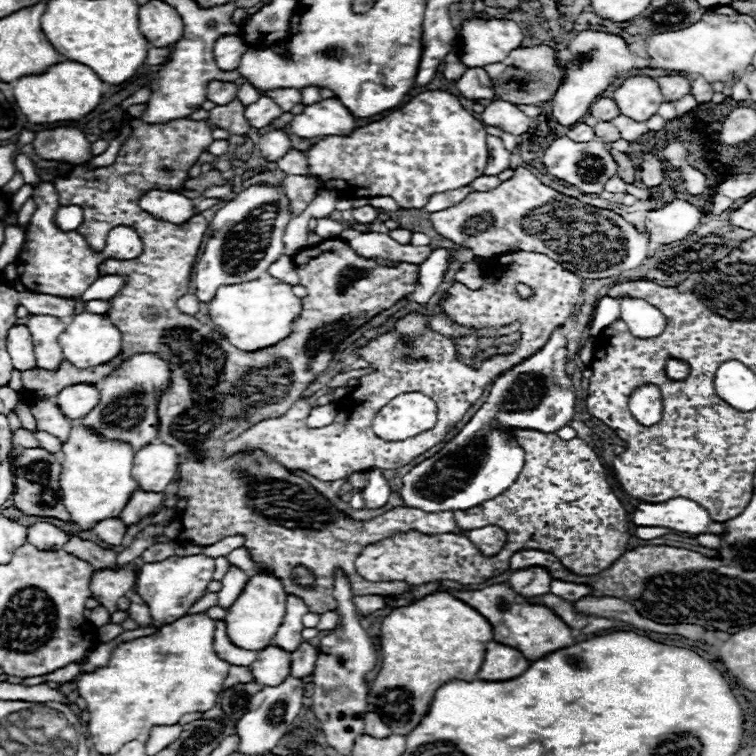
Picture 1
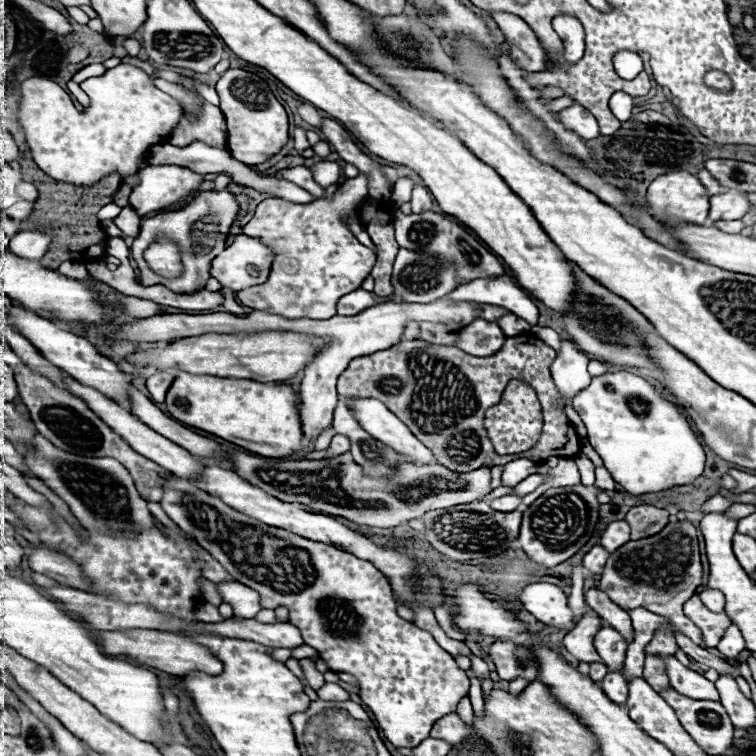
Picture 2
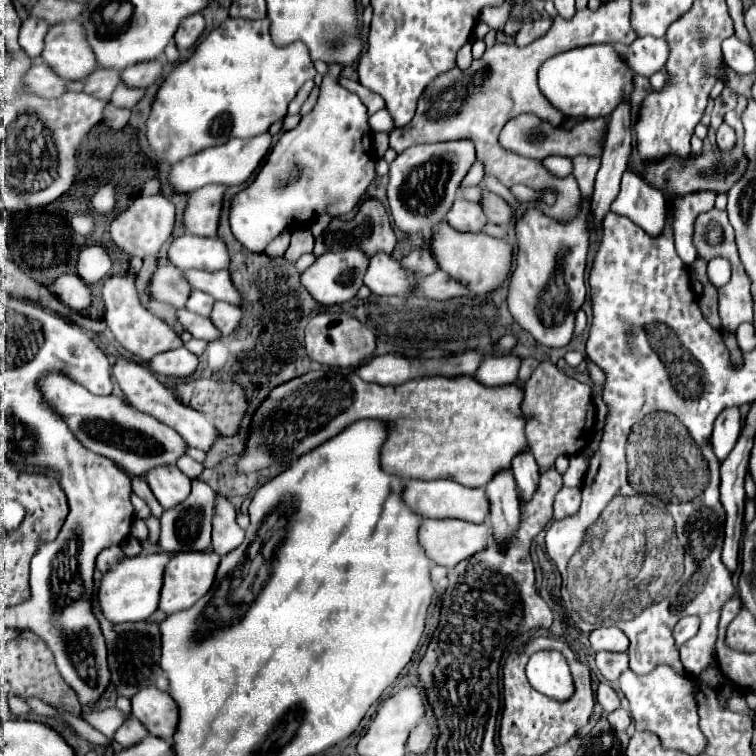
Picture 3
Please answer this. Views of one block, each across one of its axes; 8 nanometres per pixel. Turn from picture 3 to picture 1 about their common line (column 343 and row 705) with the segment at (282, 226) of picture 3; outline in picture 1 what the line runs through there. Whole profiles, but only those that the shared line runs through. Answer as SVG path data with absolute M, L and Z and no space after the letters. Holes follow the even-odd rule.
M188 614L182 620L142 638L134 638L130 642L122 642L112 650L112 656L106 666L94 670L92 673L82 672L77 681L77 691L85 699L86 710L90 712L88 734L90 742L100 754L116 754L126 742L138 740L148 742L150 730L154 726L172 726L188 712L206 712L210 710L218 694L222 690L222 682L228 676L230 664L220 660L214 652L214 632L216 622L206 614Z

